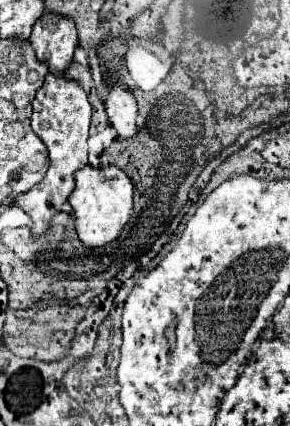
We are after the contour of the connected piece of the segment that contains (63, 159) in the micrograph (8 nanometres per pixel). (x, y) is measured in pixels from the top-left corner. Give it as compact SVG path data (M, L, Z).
M48 74L44 80L44 86L36 92L36 100L32 102L32 130L42 138L50 152L50 168L44 176L44 180L24 192L16 198L16 204L32 218L30 226L30 238L38 240L42 238L50 226L54 214L60 212L62 204L68 202L70 192L74 190L74 174L88 164L88 128L90 128L90 102L86 98L86 92L68 78Z

